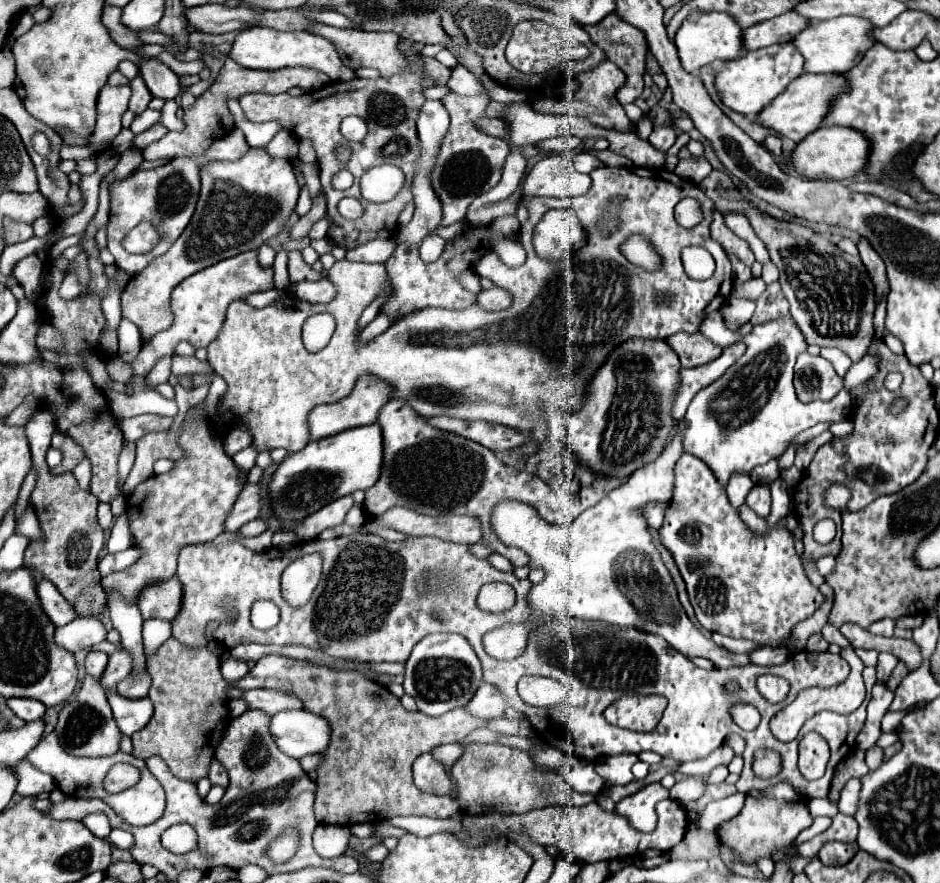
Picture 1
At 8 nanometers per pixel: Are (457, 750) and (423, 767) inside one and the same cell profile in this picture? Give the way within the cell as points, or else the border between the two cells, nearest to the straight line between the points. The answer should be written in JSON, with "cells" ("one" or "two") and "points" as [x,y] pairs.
{"cells":"two","points":[[431,752],[431,755],[437,761],[439,761],[439,763],[443,765],[443,767],[446,770],[449,771]]}

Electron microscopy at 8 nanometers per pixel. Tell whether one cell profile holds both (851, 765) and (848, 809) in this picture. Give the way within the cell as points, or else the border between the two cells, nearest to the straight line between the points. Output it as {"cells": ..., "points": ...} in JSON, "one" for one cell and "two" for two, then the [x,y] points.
{"cells":"two","points":[[836,804],[845,783],[853,777],[859,777]]}

